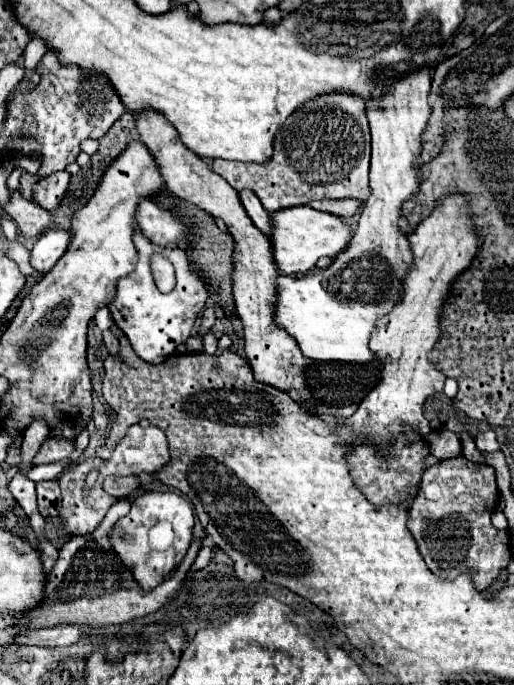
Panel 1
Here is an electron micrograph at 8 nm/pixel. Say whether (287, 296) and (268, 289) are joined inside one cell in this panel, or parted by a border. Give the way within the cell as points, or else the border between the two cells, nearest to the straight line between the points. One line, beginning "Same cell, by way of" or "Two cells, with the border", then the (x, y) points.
Two cells, with the border (282, 273), (278, 279), (276, 323), (283, 327), (283, 330), (286, 330), (287, 334), (290, 334), (298, 342), (302, 353), (312, 361)

